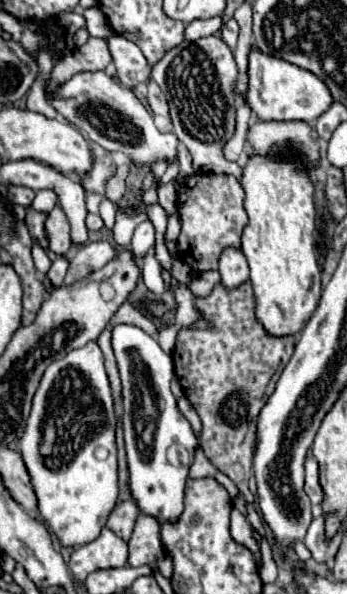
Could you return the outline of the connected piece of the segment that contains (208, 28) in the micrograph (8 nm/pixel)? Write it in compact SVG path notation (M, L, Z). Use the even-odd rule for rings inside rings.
M221 17L191 21L191 23L185 27L185 39L187 39L187 41L195 41L195 39L201 39L201 37L215 35L215 33L221 29L221 25L223 25L223 23L221 23Z

